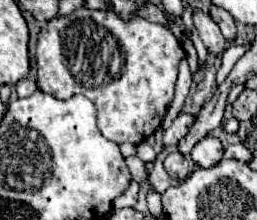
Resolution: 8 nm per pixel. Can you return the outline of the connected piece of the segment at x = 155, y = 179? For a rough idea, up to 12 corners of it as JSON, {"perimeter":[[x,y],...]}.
{"perimeter":[[157,158],[149,174],[149,186],[163,194],[179,180],[171,178],[163,168],[163,158]]}

